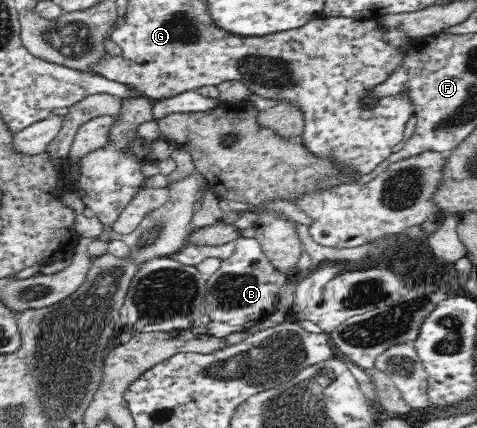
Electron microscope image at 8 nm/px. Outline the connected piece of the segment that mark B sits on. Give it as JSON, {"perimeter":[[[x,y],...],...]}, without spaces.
{"perimeter":[[[241,235],[239,239],[235,240],[235,243],[236,249],[233,255],[222,260],[218,270],[207,277],[207,293],[203,299],[203,310],[205,310],[205,315],[210,317],[210,321],[205,326],[207,335],[216,338],[224,338],[229,333],[235,333],[235,331],[249,330],[251,327],[267,321],[271,314],[275,314],[279,302],[279,291],[287,283],[288,276],[277,271],[269,263],[255,237]]]}

